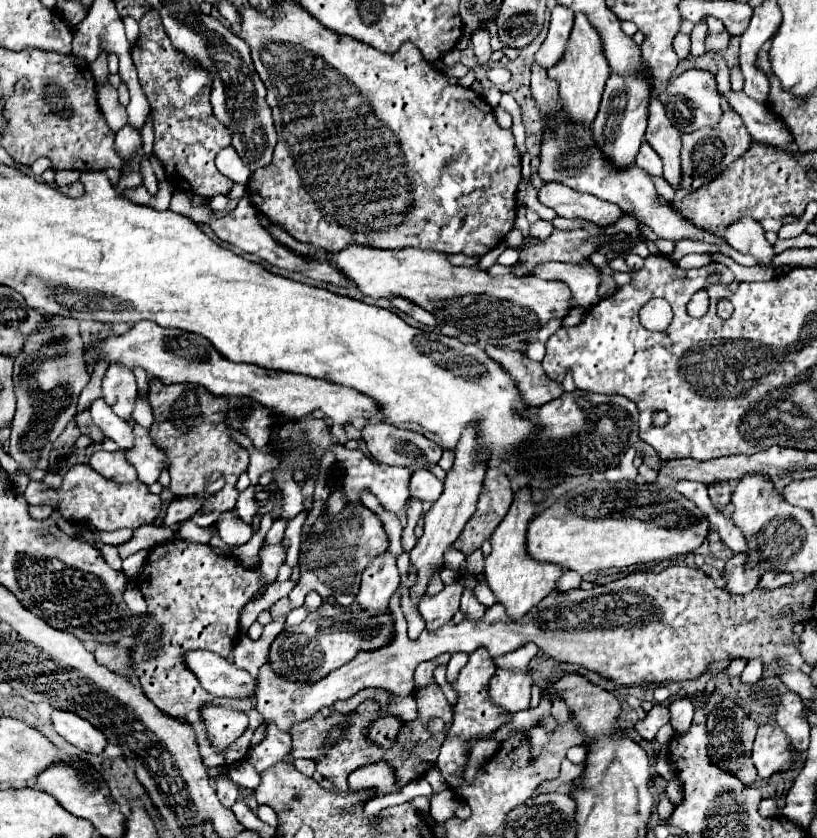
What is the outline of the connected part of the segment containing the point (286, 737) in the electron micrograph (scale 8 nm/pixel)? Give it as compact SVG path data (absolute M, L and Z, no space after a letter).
M271 724L269 730L267 730L265 740L249 750L249 758L247 758L247 760L253 764L253 768L255 768L257 772L263 772L263 770L275 766L277 762L285 760L285 758L289 756L291 746L293 746L291 734L281 732L281 730L277 730L277 728Z

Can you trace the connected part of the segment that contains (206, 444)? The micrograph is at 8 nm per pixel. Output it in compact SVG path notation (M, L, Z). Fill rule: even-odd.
M159 380L149 382L149 404L153 408L155 422L151 426L153 442L171 460L169 492L177 498L181 496L203 496L209 484L209 476L219 470L227 484L235 484L249 464L249 454L243 446L231 440L225 430L227 402L221 396L209 394L201 386L175 384L163 386ZM165 426L175 426L177 430L165 438Z

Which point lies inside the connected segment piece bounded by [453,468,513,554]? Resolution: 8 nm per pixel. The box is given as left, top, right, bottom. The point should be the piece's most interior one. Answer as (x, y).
(496, 497)

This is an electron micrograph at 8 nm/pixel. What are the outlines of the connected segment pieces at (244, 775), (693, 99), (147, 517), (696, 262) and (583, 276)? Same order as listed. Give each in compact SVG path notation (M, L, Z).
M243 760L243 762L235 764L235 766L229 766L227 774L229 774L229 778L231 778L235 784L239 784L239 786L243 786L243 788L255 790L257 784L259 784L259 774L249 766L247 760Z
M687 70L681 76L677 76L673 82L669 82L661 88L659 98L665 106L667 118L673 122L673 126L679 132L693 132L701 128L713 128L721 120L721 96L717 92L717 82L715 76L707 70Z
M75 464L64 475L61 490L53 492L43 482L29 482L25 490L25 500L29 504L47 504L47 506L59 506L65 520L87 520L99 530L119 530L119 528L139 528L143 524L151 524L161 508L161 498L157 494L151 494L145 484L139 480L131 484L115 484L107 478L103 478L99 472L95 472L87 464Z
M687 254L677 265L683 270L690 270L699 268L699 266L705 266L705 264L709 264L709 262L711 262L711 258L705 256L705 254Z
M517 262L513 266L509 266L511 274L529 274L533 278L541 278L541 280L561 280L565 284L569 284L571 294L573 294L573 302L577 306L581 306L583 310L591 310L597 302L599 302L599 276L597 276L597 268L595 266L577 266L577 264L563 264L563 262L545 262L541 266L535 266L533 270L529 270L523 262Z

